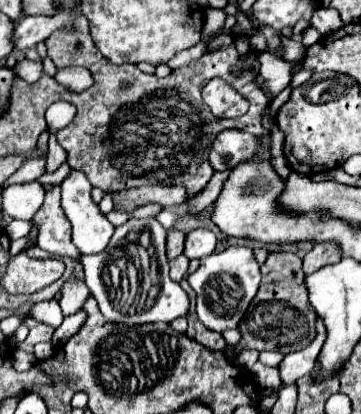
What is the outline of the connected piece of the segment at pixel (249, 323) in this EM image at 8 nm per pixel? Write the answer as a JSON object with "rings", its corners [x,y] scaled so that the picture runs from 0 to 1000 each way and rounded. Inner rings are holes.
{"rings":[[[751,611],[723,645],[729,674],[717,708],[695,727],[673,775],[662,780],[668,824],[657,833],[623,838],[623,862],[640,867],[673,843],[756,843],[778,853],[806,853],[845,843],[873,819],[873,746],[850,727],[850,688],[834,650],[834,626],[817,611]]]}

